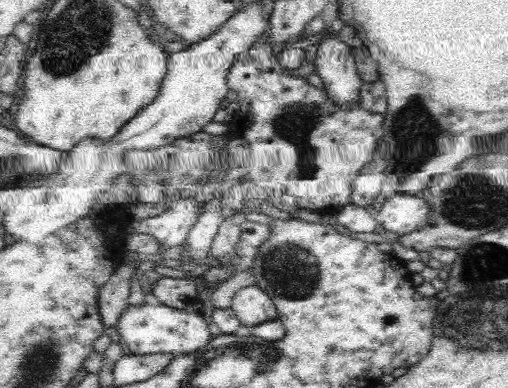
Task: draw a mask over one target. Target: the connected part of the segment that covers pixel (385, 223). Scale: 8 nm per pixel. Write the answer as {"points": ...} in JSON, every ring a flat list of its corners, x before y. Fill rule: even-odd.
{"points":[[396,193,373,214,376,224,401,237,420,230,429,221,429,212,429,203,421,194]]}

